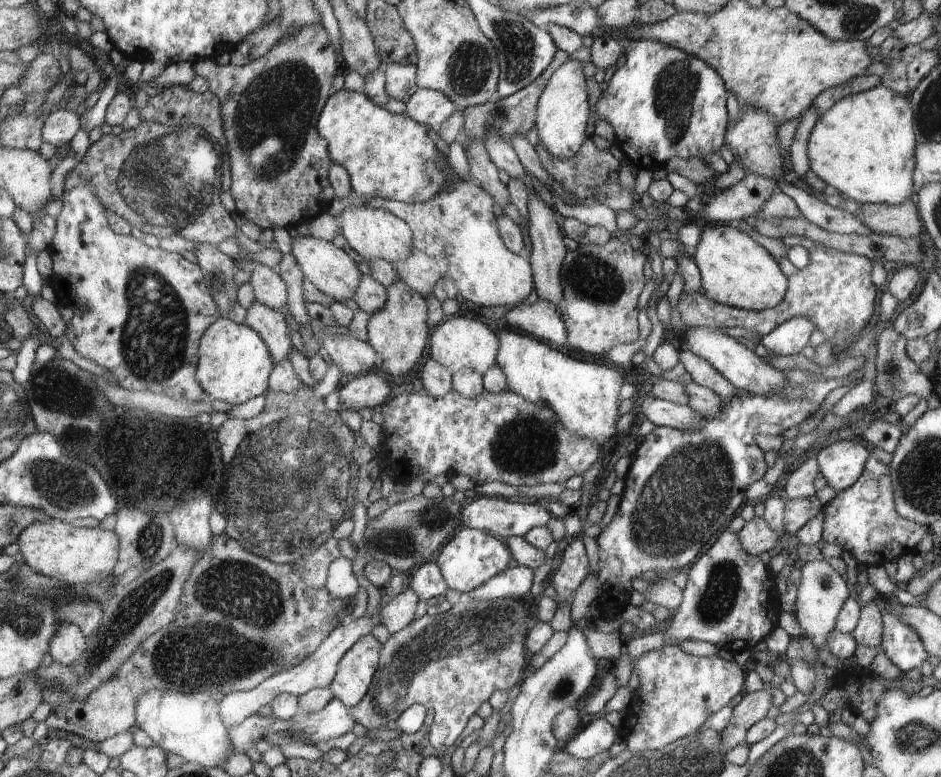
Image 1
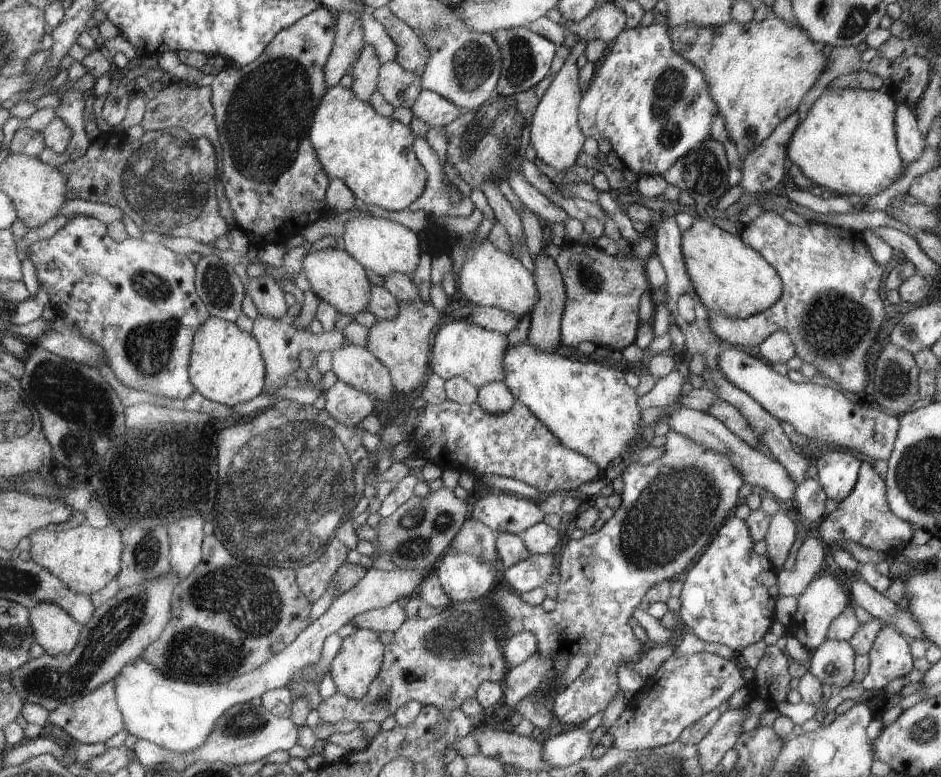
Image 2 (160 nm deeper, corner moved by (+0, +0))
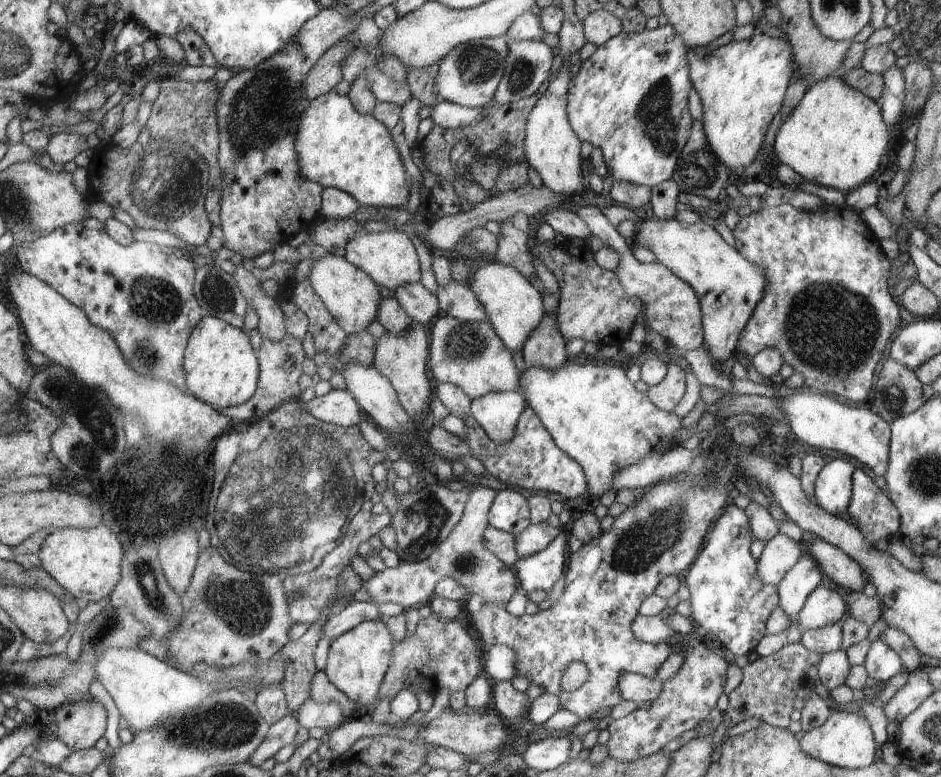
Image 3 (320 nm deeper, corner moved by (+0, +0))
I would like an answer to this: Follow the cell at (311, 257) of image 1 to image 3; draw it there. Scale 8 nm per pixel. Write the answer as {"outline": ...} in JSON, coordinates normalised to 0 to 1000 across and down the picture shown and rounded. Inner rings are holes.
{"outline":[[[346,328],[336,332],[327,358],[334,358],[334,368],[338,368],[338,378],[346,384],[346,394],[351,394],[351,404],[359,409],[359,420],[368,425],[368,430],[375,431],[389,425],[402,409],[405,391],[402,368],[395,363],[392,353],[384,344],[377,344],[371,333]]]}

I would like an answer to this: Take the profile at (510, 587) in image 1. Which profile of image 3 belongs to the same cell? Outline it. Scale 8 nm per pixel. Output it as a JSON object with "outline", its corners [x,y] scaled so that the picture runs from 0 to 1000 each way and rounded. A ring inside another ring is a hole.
{"outline":[[[597,683],[572,713],[550,719],[545,726],[550,754],[555,761],[579,759],[582,762],[599,741],[601,716],[604,716],[604,698],[599,685]]]}

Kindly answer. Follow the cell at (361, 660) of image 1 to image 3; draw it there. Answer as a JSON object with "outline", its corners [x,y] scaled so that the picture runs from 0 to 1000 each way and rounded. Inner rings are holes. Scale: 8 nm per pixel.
{"outline":[[[402,797],[384,801],[353,825],[343,864],[349,875],[373,902],[385,912],[393,912],[393,906],[403,897],[410,866],[419,852],[419,834],[417,816],[408,801]]]}

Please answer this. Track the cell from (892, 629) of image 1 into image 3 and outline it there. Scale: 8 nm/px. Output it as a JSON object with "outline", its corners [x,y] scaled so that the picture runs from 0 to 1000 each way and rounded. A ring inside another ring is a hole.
{"outline":[[[931,822],[925,828],[919,851],[921,869],[932,878],[939,878],[957,865],[960,853],[954,842],[942,828]]]}

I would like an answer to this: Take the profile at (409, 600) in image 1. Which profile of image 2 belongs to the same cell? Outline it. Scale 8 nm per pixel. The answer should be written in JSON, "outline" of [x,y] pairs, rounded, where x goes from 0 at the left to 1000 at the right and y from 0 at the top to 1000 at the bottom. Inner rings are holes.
{"outline":[[[418,775],[408,782],[393,784],[379,790],[373,802],[378,810],[393,810],[404,813],[410,811],[421,813],[421,810],[433,797],[429,776]]]}

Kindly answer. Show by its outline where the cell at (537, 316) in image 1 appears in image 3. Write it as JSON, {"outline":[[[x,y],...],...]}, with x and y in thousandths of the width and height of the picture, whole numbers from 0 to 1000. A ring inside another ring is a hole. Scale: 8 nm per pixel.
{"outline":[[[479,360],[473,368],[465,367],[462,373],[467,396],[475,405],[492,413],[516,413],[518,404],[512,390],[506,384],[497,366]]]}

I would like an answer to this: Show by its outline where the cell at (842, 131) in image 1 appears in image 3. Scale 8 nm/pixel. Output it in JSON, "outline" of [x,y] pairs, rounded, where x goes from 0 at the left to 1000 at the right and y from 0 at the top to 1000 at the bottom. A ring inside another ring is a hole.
{"outline":[[[895,95],[863,107],[824,172],[821,196],[853,232],[902,248],[939,218],[937,201],[946,190],[944,162],[934,134],[905,113]]]}

